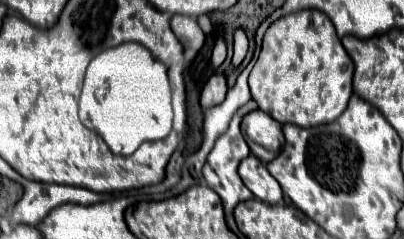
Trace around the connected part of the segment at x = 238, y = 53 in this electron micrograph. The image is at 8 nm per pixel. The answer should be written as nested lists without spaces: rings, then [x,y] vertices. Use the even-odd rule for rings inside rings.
[[[236,29],[234,31],[234,57],[232,57],[232,63],[240,65],[242,59],[246,57],[246,51],[248,51],[248,37],[242,29]]]

